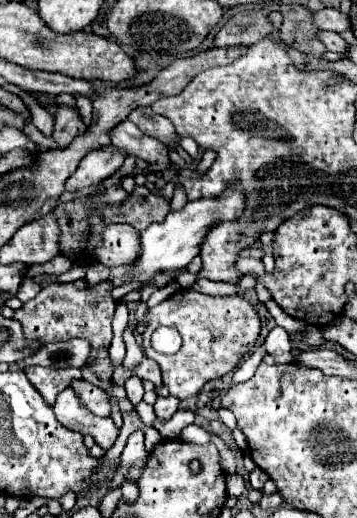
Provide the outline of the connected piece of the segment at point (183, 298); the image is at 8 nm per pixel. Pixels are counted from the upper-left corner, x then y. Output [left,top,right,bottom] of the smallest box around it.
[144,289,261,399]

